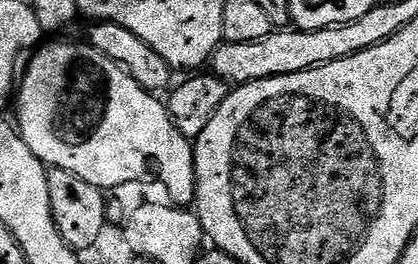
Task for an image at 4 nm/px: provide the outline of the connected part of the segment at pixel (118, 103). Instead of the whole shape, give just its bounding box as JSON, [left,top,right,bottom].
[17,40,195,208]

